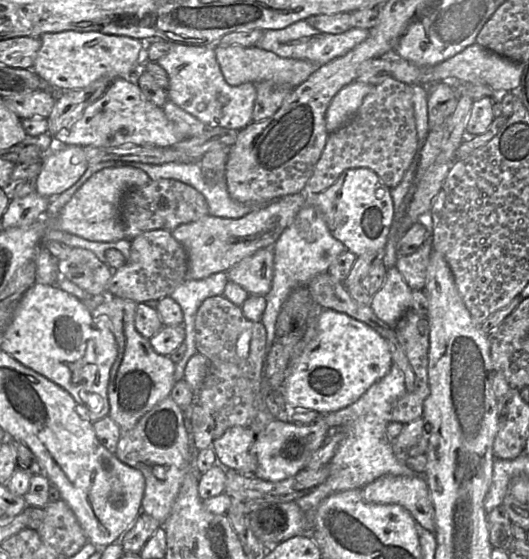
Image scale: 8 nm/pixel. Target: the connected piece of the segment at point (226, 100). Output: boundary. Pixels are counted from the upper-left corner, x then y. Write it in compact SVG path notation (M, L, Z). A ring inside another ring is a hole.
M171 43L169 52L157 60L157 63L168 74L168 100L207 127L225 127L240 131L253 122L252 112L256 99L254 84L246 82L238 86L229 85L217 62L214 46Z

